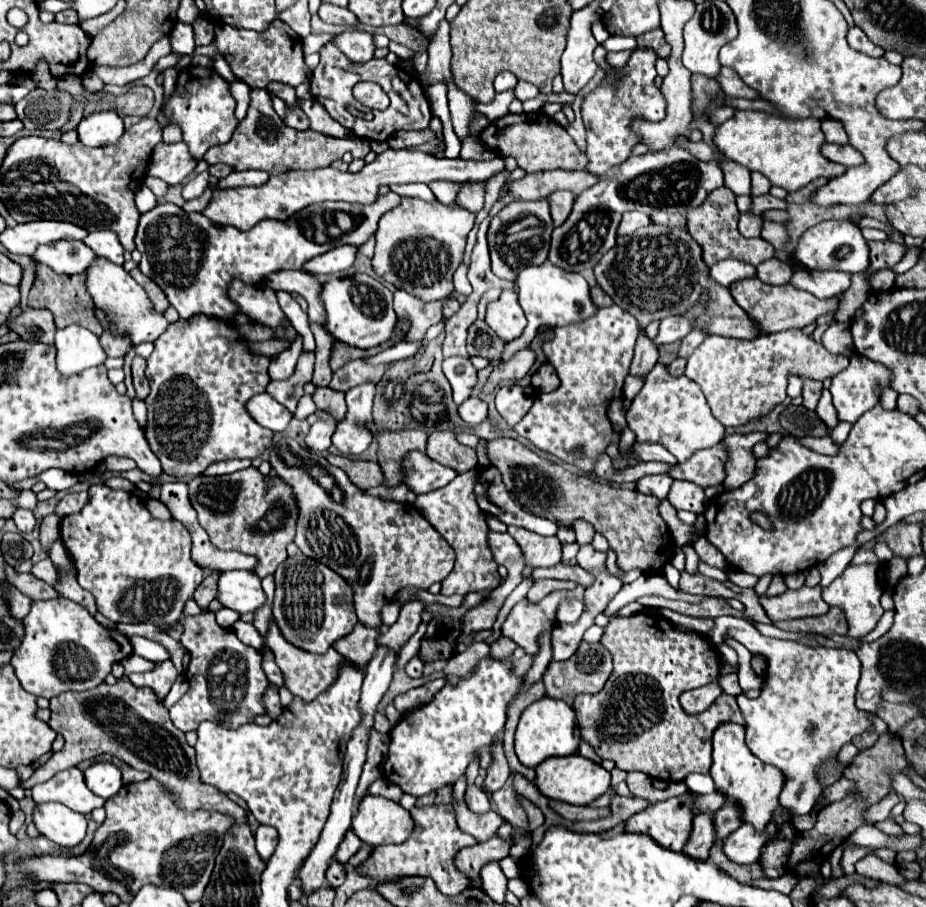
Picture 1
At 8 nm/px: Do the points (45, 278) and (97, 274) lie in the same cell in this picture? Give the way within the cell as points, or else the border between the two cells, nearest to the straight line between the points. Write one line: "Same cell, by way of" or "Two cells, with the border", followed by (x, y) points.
Two cells, with the border (86, 273), (87, 290), (88, 293), (91, 295), (91, 298), (93, 299), (93, 304), (94, 307), (96, 307), (96, 310)

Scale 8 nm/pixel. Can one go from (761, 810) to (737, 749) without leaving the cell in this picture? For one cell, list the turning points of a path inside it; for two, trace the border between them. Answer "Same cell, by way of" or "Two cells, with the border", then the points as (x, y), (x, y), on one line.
Same cell, by way of (761, 805)

